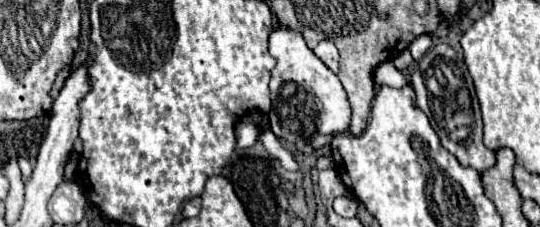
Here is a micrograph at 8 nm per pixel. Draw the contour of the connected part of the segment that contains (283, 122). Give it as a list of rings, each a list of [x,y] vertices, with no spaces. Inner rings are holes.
[[[288,28],[274,30],[270,34],[270,54],[278,60],[270,80],[270,130],[280,140],[296,146],[310,144],[320,134],[344,134],[352,116],[344,86],[338,76],[330,72],[330,68],[306,46],[302,34]]]

